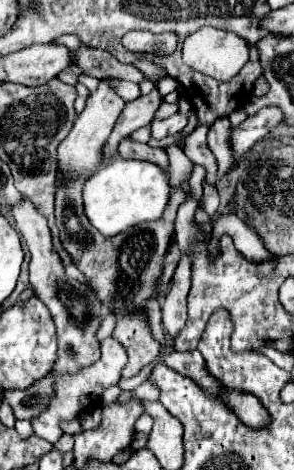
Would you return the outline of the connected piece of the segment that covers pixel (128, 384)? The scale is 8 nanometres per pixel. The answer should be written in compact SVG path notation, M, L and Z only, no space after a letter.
M152 365L144 367L142 373L136 375L136 377L132 377L132 379L120 379L120 381L118 381L118 387L120 387L122 391L132 391L132 389L136 389L136 385L140 385L140 383L146 379L146 375L148 375L150 369L152 369Z

